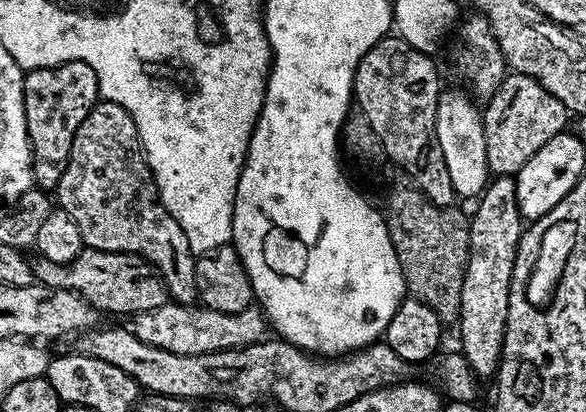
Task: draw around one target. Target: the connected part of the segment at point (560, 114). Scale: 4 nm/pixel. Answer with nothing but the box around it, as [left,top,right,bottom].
[483,73,567,176]

